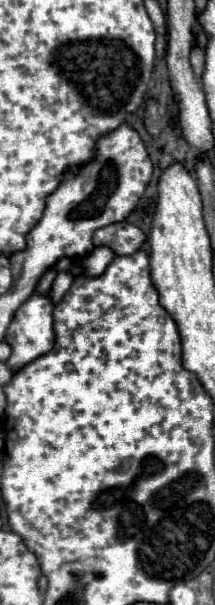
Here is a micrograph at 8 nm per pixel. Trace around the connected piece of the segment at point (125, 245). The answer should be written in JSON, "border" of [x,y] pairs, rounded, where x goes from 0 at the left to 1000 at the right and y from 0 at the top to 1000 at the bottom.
{"border":[[[600,367],[507,370],[470,380],[451,380],[451,387],[433,390],[442,407],[507,407],[553,423],[637,417],[665,400],[674,400],[674,387]]]}

